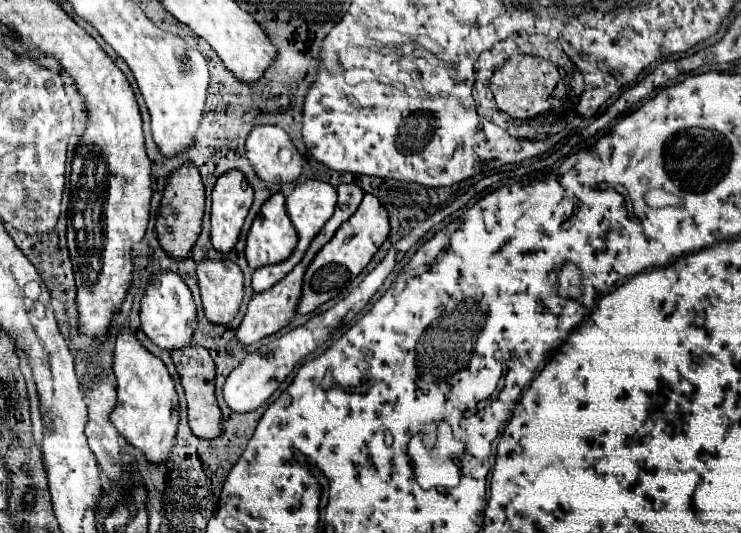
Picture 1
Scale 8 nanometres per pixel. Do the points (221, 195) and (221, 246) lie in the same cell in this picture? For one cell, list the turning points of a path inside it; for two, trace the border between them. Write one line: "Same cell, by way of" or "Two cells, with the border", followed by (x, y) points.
Same cell, by way of (220, 239)

